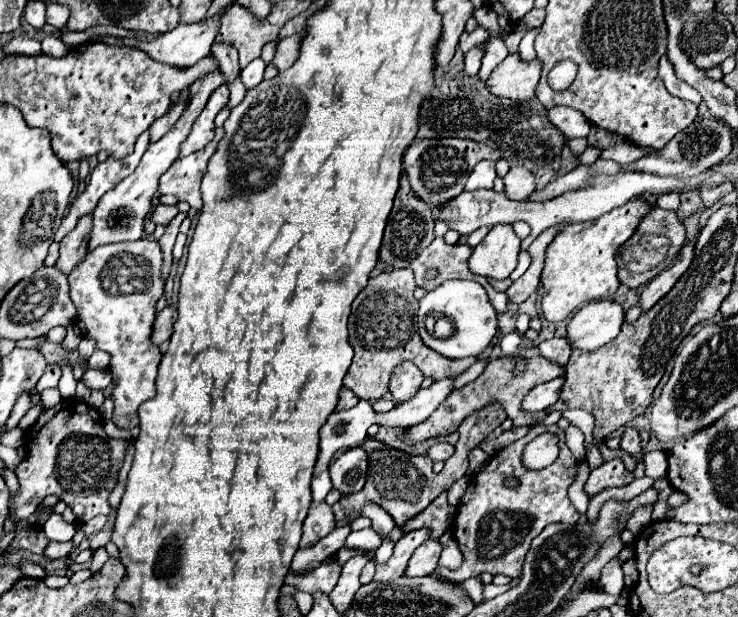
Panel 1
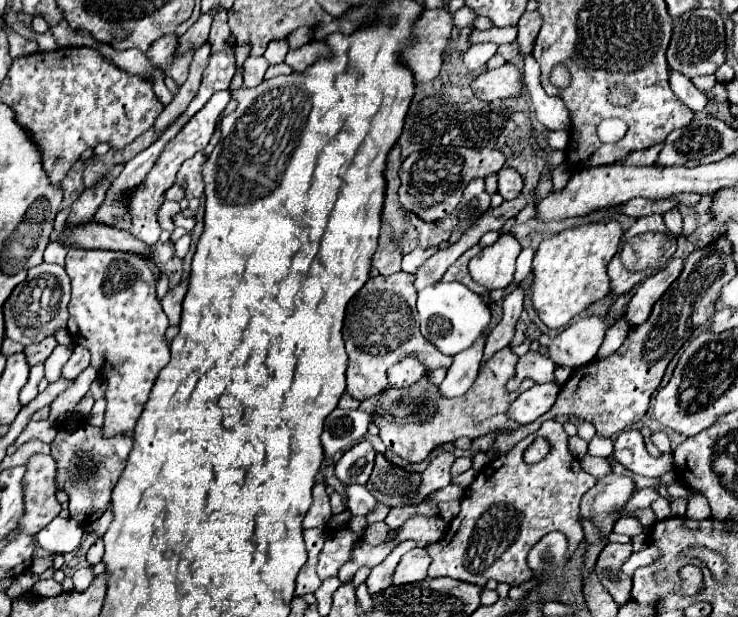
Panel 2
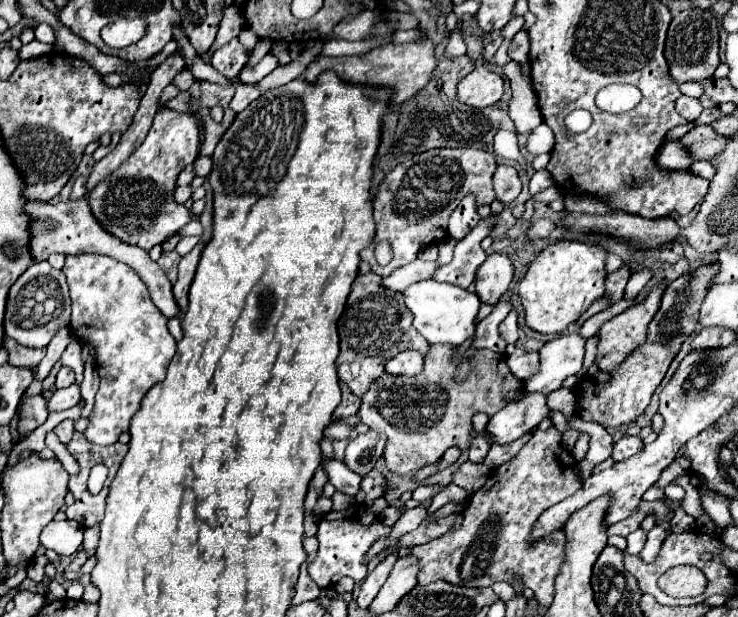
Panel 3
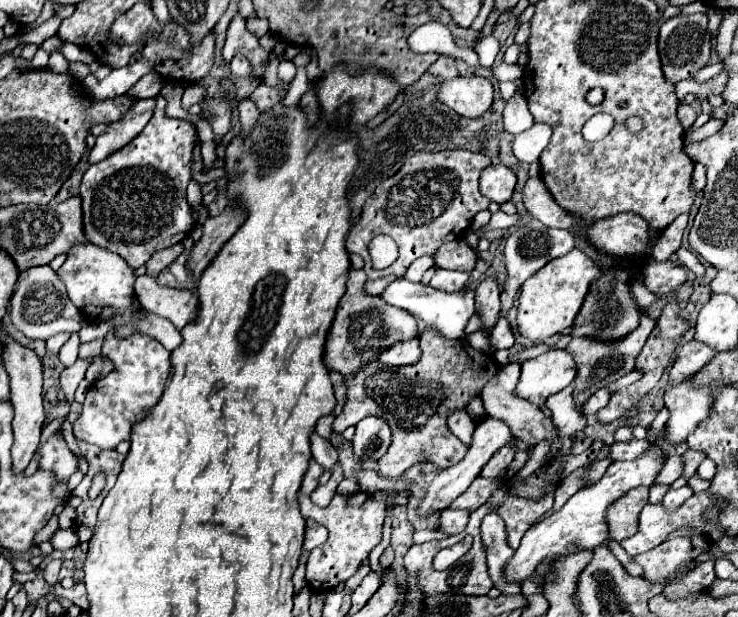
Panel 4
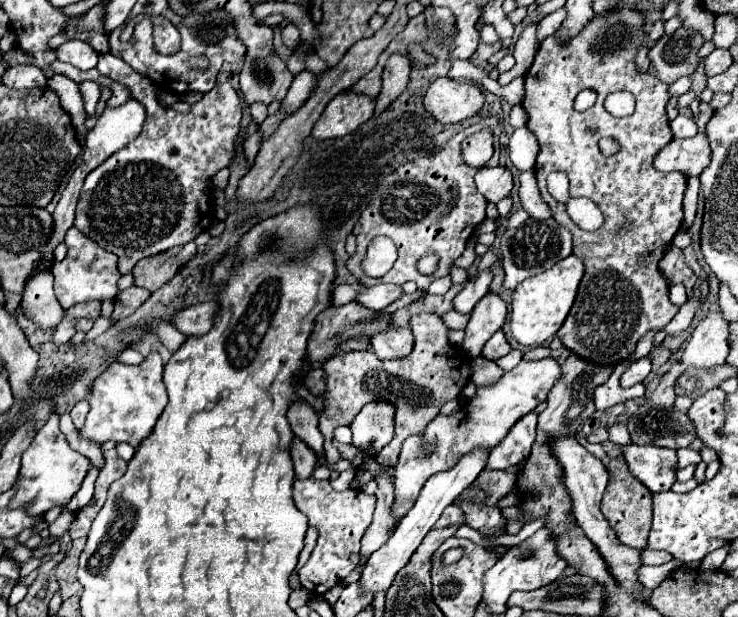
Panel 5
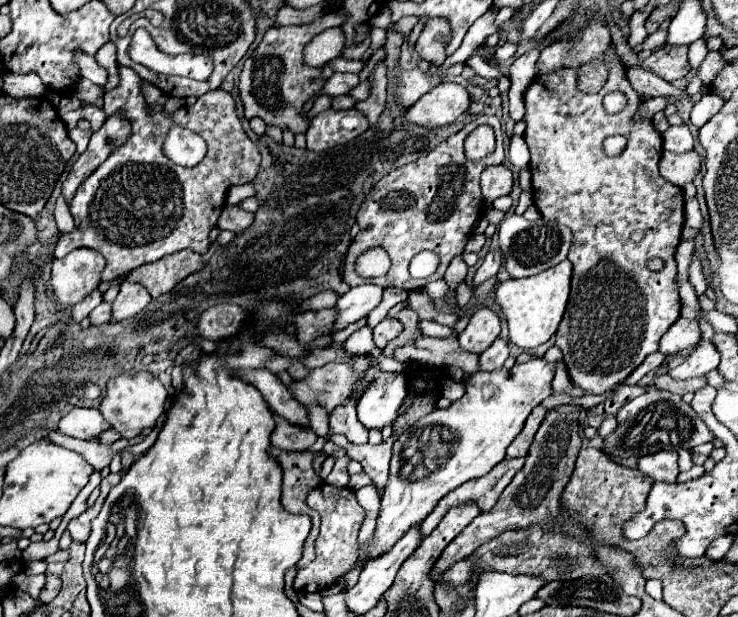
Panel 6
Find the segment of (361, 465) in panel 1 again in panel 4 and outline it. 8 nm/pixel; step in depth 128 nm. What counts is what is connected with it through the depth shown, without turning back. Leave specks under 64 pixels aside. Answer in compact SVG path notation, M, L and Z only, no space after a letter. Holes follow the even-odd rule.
M368 416L356 424L352 440L358 460L380 460L390 446L390 428L378 416Z

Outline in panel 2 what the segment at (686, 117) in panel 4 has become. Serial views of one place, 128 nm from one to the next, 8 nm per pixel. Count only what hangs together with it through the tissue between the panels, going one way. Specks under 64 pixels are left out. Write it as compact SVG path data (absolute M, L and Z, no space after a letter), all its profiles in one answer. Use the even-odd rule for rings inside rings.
M668 72L668 84L672 88L672 92L692 110L692 112L700 112L704 108L704 104L708 102L704 94L700 94L696 90L696 86L688 80L688 76L680 76L680 72Z

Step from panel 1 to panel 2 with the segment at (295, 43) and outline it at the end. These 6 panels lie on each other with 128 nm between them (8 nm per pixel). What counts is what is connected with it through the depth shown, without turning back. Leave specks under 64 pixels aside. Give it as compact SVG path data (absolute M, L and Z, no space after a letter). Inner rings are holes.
M312 40L300 48L290 48L284 62L294 70L294 72L304 72L306 66L310 66L318 56L324 56L324 52L328 52L328 48L324 48L322 42Z

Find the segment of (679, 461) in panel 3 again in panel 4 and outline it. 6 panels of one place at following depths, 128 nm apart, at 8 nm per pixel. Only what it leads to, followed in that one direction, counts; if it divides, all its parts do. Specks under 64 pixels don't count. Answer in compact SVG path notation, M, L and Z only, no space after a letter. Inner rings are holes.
M686 450L682 454L682 476L688 480L696 474L696 468L700 466L700 462L704 460L702 452L692 452L692 450Z

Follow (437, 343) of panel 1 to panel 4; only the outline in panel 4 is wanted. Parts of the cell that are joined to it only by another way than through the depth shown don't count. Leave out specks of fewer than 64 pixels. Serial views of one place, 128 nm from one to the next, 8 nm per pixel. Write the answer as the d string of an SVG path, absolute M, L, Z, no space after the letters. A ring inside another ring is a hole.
M400 278L400 280L392 282L382 292L382 298L388 304L398 306L398 308L408 310L410 314L414 314L428 328L434 328L436 332L440 332L440 336L444 336L444 340L464 340L466 338L464 328L466 328L470 316L476 312L476 308L474 308L474 290L472 288L464 288L460 292L444 292L444 290L432 288L430 284L410 282L406 278Z

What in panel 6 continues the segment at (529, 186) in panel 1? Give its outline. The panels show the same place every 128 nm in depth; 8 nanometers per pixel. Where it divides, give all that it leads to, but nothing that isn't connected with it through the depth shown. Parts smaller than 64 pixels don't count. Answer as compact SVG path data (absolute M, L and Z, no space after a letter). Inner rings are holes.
M488 166L480 178L482 196L486 202L494 202L500 196L508 196L512 190L512 172L506 166Z

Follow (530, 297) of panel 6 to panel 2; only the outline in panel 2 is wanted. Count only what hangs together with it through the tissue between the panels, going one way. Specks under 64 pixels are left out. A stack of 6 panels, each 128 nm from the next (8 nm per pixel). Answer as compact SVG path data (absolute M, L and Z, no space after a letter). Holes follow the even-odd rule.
M604 218L574 228L566 228L540 242L532 262L532 304L548 328L564 328L590 304L610 294L606 266L618 252L624 230L620 220Z

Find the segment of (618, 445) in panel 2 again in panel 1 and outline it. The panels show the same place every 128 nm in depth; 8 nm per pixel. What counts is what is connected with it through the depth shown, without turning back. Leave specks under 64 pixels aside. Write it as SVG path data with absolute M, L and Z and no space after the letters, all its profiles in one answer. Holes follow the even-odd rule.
M626 428L626 432L622 434L622 444L620 446L624 450L628 450L632 456L642 460L642 454L640 454L640 436L636 434L636 428Z

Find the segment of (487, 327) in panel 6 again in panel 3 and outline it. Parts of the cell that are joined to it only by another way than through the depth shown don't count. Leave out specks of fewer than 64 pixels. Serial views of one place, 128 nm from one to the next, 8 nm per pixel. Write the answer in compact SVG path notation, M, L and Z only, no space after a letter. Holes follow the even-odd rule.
M490 254L476 272L476 294L482 302L496 304L508 290L514 276L514 264L508 254Z

